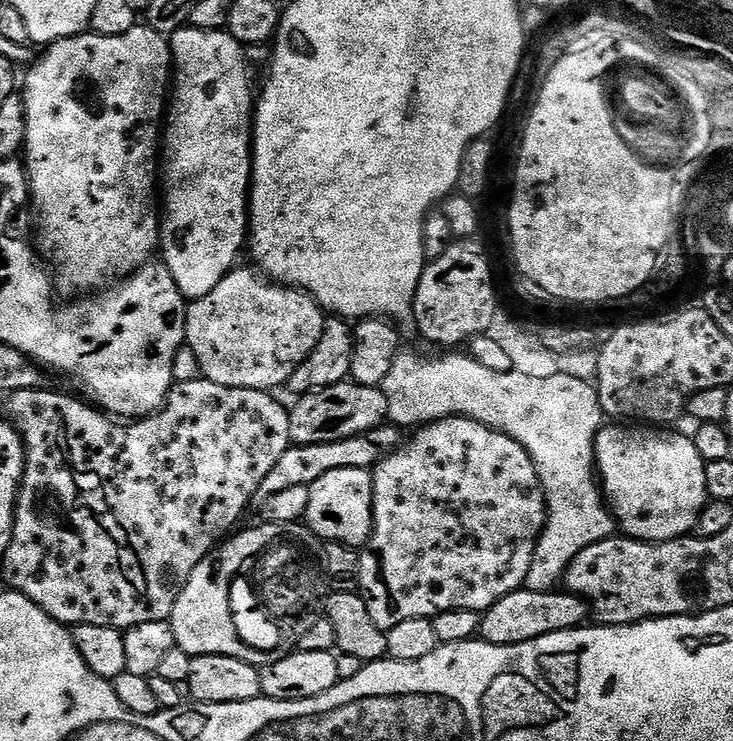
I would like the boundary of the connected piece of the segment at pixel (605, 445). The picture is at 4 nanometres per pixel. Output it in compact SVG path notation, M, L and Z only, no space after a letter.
M656 426L608 427L601 427L596 436L594 467L604 499L611 507L619 531L629 540L647 540L650 544L661 544L689 535L696 527L698 514L709 501L704 469L706 461L698 454L692 438Z

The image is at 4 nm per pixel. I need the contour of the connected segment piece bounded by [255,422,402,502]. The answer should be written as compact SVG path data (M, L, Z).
M385 422L379 428L372 428L367 434L354 438L342 438L338 442L318 442L317 444L297 444L289 446L286 454L274 462L274 470L262 478L262 484L258 486L255 499L263 502L274 498L281 490L287 490L289 486L306 486L311 488L322 474L330 474L330 470L358 470L359 468L373 469L393 448L401 443L401 429Z

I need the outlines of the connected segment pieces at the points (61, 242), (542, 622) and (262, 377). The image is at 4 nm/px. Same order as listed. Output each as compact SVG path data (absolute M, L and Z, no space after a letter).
M137 26L126 30L126 34L118 34L118 38L106 38L95 34L71 36L47 45L41 52L44 53L41 56L39 53L35 63L25 71L29 72L24 76L24 92L22 91L22 163L24 171L28 173L30 208L36 211L36 224L40 227L40 244L52 255L52 260L56 263L55 287L59 291L61 288L64 292L92 294L117 278L131 276L157 255L160 246L161 213L158 211L157 197L155 200L152 195L155 192L157 195L158 192L158 157L162 152L162 121L166 116L166 101L170 96L173 73L172 49L169 37L165 33L155 32L147 26Z
M523 587L517 592L506 594L506 598L494 602L494 606L483 612L478 636L494 646L514 646L518 642L542 638L546 634L579 628L589 616L590 609L580 596L571 595L564 590L535 592Z
M237 267L229 272L226 278L222 278L222 282L218 282L218 286L210 290L210 294L187 305L184 339L187 348L194 350L194 358L198 358L200 375L203 379L218 382L218 386L272 392L277 390L276 388L283 389L294 374L294 370L302 366L310 350L318 346L318 338L322 338L326 313L307 292L275 283L265 278L259 271L248 268Z

